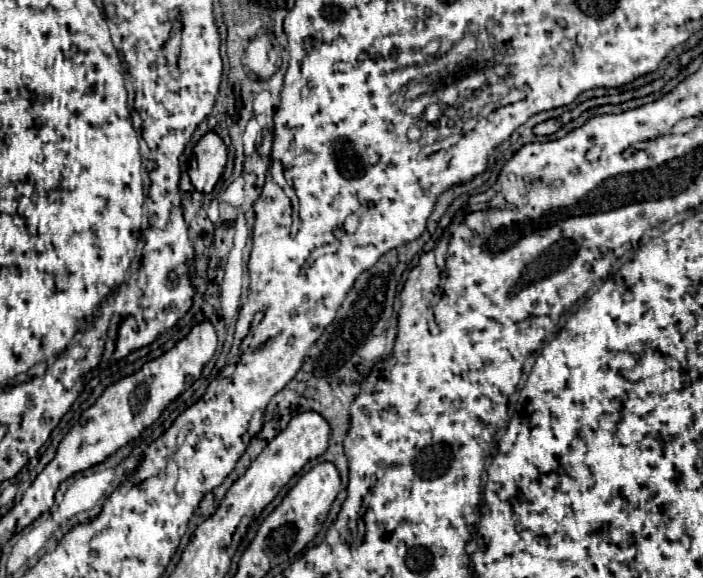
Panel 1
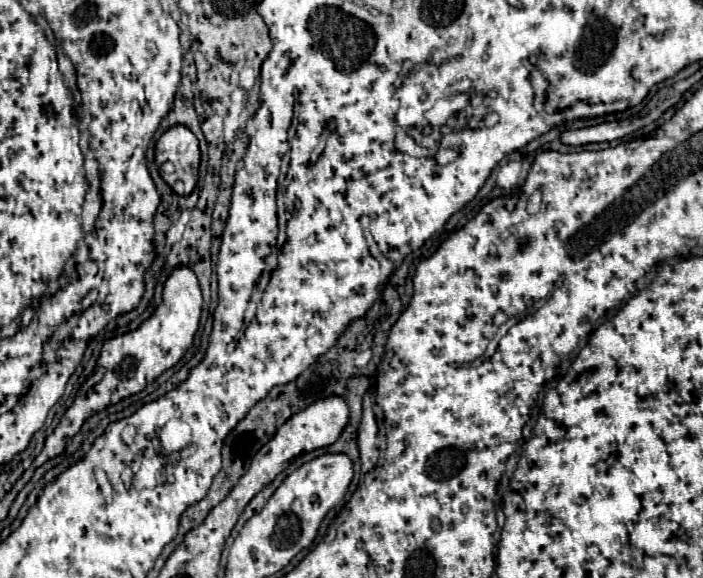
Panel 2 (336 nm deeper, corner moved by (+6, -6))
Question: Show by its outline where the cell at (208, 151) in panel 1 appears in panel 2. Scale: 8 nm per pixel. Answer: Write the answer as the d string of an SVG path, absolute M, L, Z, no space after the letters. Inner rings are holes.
M174 125L160 135L154 149L160 177L178 195L190 195L198 183L200 147L194 133L184 125Z

